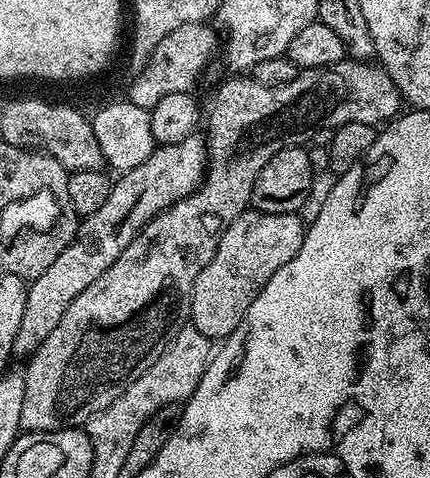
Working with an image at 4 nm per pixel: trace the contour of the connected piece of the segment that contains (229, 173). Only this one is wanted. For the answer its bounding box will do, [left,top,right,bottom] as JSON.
[21,58,405,432]

